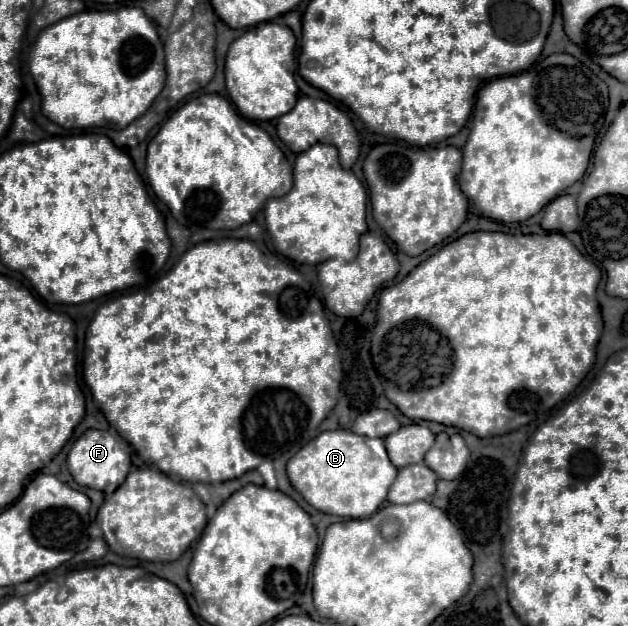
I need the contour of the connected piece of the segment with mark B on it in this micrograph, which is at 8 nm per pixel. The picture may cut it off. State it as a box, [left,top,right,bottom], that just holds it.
[286,429,398,519]

